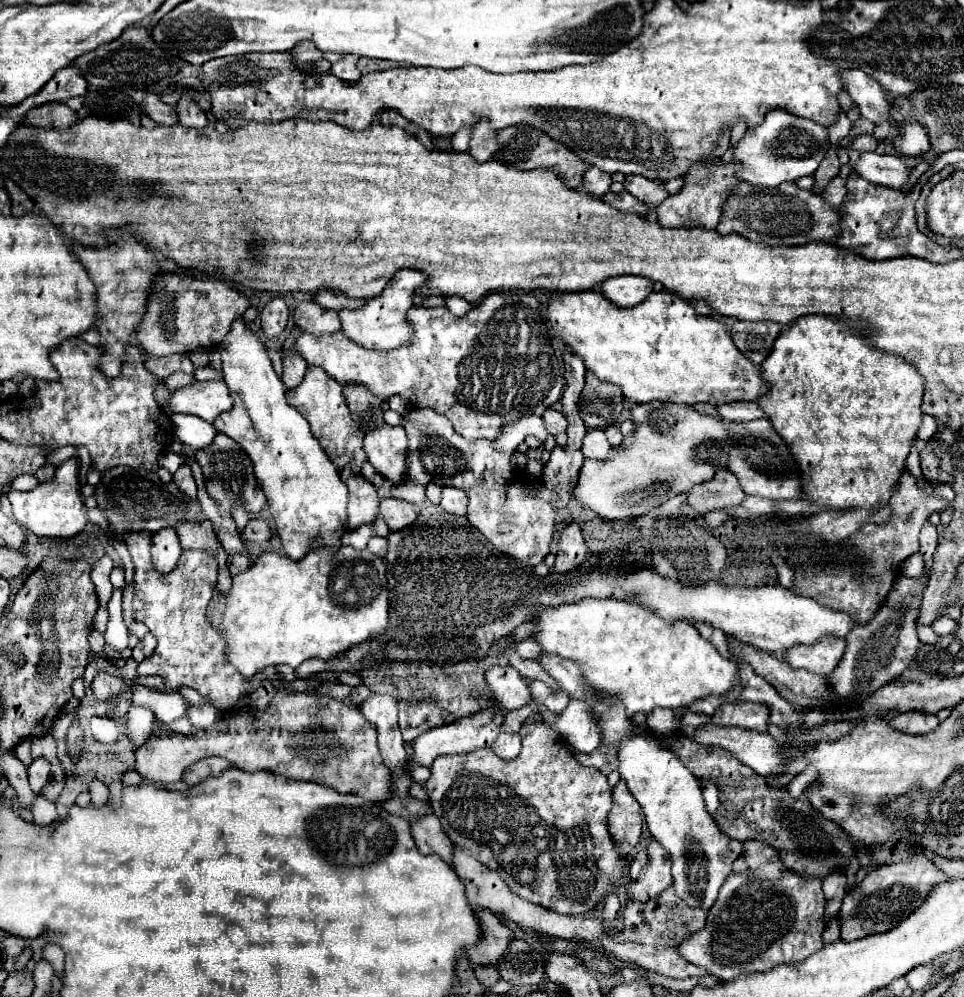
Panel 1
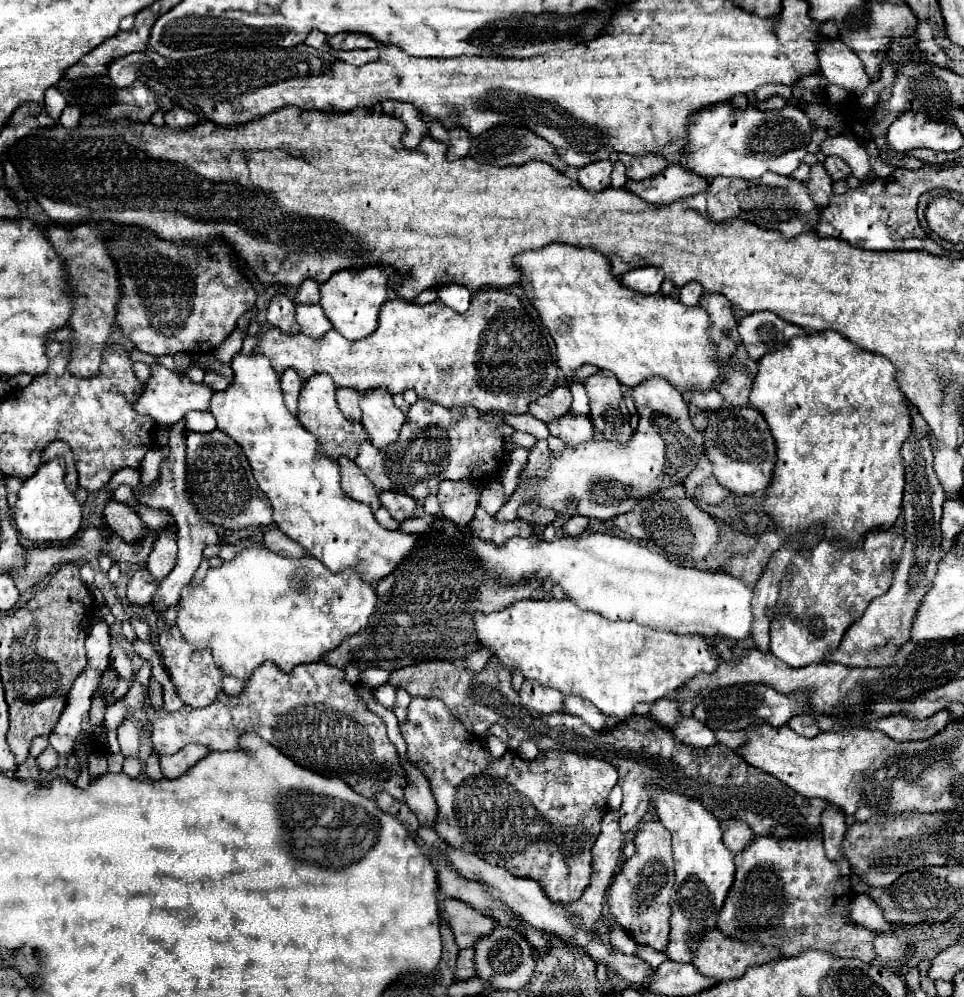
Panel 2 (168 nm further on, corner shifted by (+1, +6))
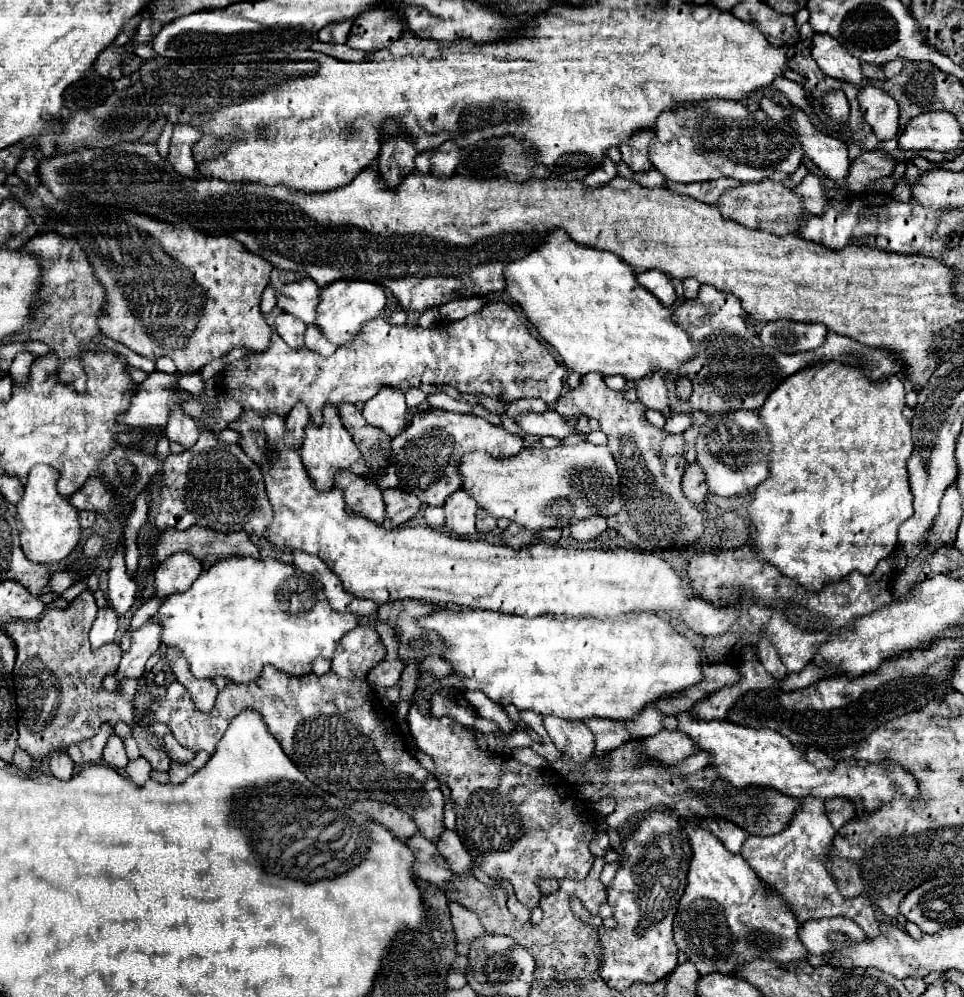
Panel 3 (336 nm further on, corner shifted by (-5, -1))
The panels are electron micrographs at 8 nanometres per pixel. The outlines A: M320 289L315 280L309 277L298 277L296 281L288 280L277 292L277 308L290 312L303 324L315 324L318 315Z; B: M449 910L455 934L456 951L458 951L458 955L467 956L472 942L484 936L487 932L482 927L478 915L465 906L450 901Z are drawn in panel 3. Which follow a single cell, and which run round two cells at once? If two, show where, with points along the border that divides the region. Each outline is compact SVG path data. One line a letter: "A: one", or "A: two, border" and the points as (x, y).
A: one
B: one

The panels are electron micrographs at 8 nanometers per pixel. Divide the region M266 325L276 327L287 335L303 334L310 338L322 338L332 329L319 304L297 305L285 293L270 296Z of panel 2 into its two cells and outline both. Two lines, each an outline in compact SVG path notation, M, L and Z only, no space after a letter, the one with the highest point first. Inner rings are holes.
M285 293L270 296L268 311L265 316L266 325L276 327L287 335L301 334L296 321L296 304Z
M296 304L296 321L300 326L301 334L313 339L322 338L327 331L333 328L319 304Z

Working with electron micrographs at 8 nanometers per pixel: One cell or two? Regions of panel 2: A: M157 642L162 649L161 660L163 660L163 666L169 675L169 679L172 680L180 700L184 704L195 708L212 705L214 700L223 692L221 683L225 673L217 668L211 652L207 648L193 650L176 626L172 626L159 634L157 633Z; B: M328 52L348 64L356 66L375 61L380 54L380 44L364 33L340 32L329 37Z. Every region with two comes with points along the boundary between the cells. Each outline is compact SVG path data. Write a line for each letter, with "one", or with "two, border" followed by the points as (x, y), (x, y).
A: one
B: two, border (379, 47), (365, 49), (330, 48)

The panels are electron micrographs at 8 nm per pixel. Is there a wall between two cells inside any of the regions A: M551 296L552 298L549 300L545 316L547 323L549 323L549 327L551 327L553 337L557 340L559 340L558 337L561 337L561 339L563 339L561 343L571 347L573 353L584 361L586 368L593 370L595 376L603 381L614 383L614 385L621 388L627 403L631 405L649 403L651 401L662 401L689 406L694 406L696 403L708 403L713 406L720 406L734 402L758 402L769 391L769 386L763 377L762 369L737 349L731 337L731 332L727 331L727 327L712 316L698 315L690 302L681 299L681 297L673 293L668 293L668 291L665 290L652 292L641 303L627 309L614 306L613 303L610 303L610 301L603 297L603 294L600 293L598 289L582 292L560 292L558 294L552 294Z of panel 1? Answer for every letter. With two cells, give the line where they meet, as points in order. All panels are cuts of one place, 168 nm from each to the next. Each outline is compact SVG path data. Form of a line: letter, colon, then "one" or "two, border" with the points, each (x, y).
A: one

